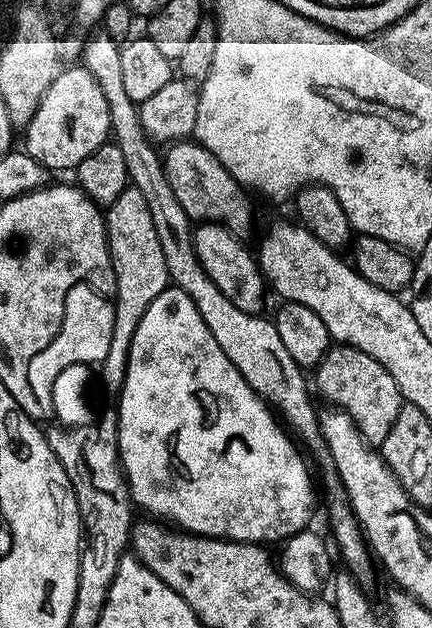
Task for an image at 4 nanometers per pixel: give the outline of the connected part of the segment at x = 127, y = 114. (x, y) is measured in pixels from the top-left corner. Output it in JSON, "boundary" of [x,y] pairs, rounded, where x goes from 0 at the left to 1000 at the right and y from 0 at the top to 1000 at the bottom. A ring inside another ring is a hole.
{"boundary":[[[243,54],[213,59],[201,70],[188,72],[185,102],[204,111],[204,118],[213,118],[213,124],[222,124],[222,137],[231,137],[241,158],[250,162],[262,228],[278,232],[287,258],[296,258],[301,293],[315,303],[324,303],[324,309],[333,309],[333,322],[343,322],[352,357],[361,360],[361,379],[370,379],[380,424],[394,438],[394,452],[426,462],[426,468],[435,468],[435,475],[454,481],[463,506],[472,506],[481,525],[491,525],[491,538],[509,545],[509,557],[528,564],[537,583],[556,589],[556,596],[569,604],[574,615],[583,615],[595,631],[606,632],[657,669],[662,666],[660,674],[685,694],[690,691],[688,699],[727,718],[727,726],[745,744],[745,771],[755,775],[755,796],[764,801],[764,841],[773,846],[782,879],[801,896],[794,898],[799,909],[813,911],[831,927],[847,927],[856,917],[861,881],[840,855],[838,841],[819,823],[819,814],[808,806],[810,795],[787,768],[782,750],[769,736],[769,723],[750,704],[750,691],[736,670],[738,651],[727,650],[729,632],[722,629],[711,594],[685,576],[676,576],[676,564],[667,564],[632,508],[616,505],[613,510],[613,502],[567,497],[556,494],[556,487],[537,487],[537,481],[519,475],[509,455],[500,455],[500,449],[481,443],[472,424],[463,424],[463,411],[454,411],[449,390],[451,358],[440,344],[426,341],[426,328],[417,328],[398,296],[389,296],[368,237],[333,213],[322,191],[319,167],[306,162],[306,156],[296,156],[287,143],[275,68]]]}

